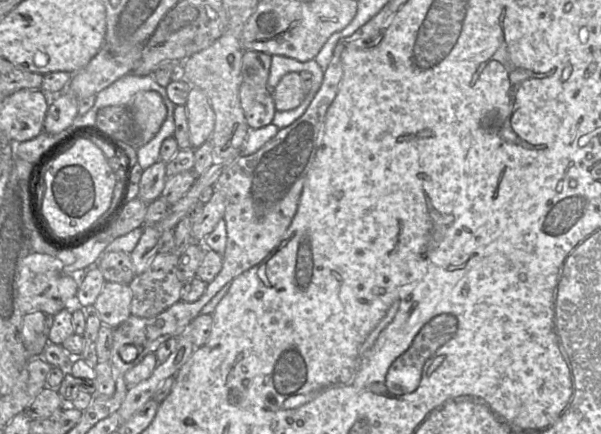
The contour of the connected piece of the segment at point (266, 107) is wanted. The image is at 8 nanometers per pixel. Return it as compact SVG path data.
M245 82L240 85L240 104L250 129L258 129L272 123L276 108L271 89L253 87Z

